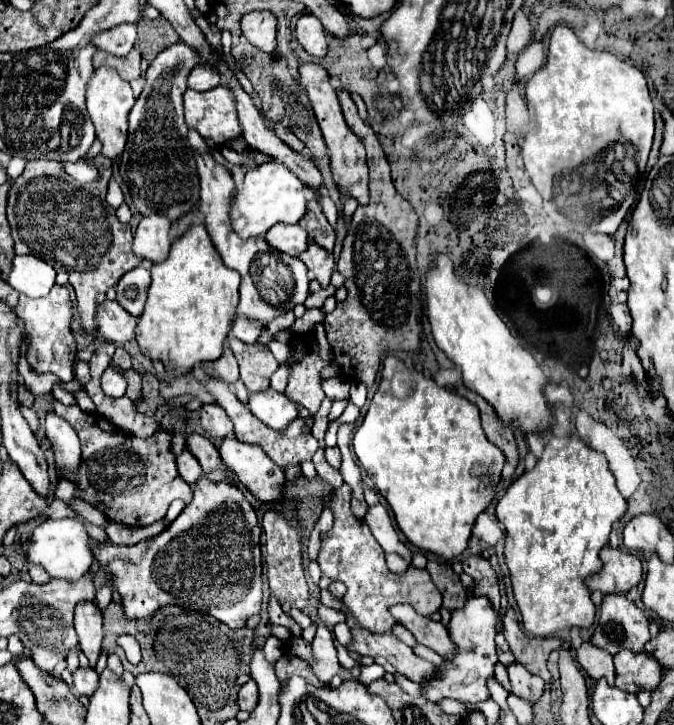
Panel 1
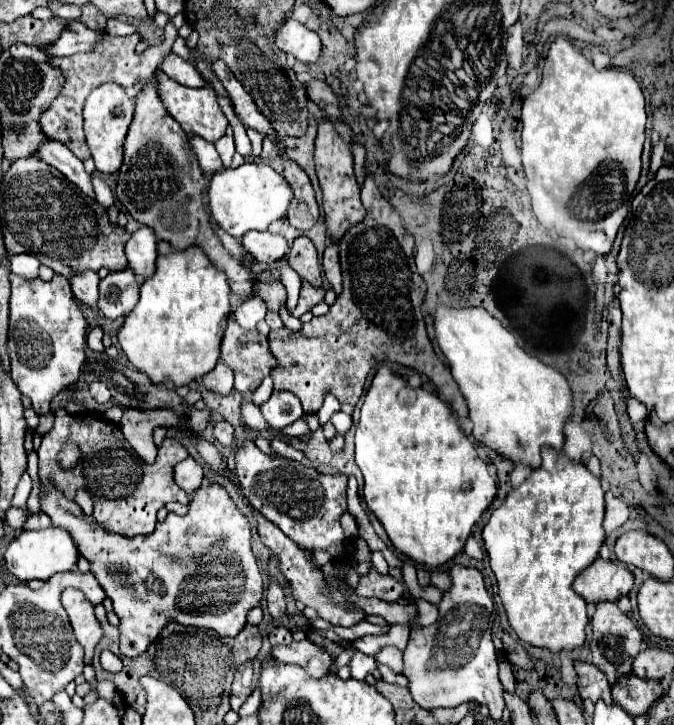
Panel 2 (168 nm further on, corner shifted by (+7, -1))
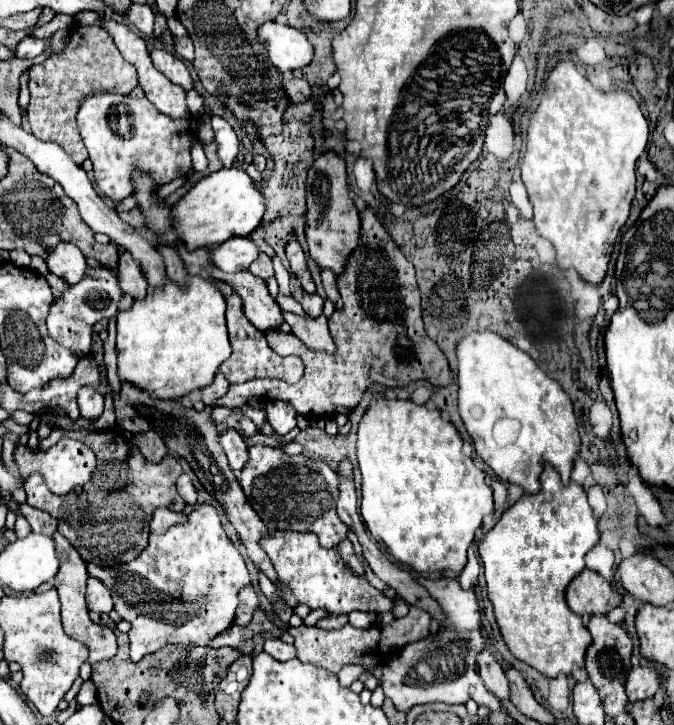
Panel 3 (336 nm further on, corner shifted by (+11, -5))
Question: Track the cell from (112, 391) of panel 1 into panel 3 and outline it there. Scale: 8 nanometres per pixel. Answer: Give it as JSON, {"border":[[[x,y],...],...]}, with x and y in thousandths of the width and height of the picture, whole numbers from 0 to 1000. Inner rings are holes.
{"border":[[[119,535],[116,563],[119,563],[122,577],[142,579],[142,577],[148,577],[148,571],[154,566],[154,546],[148,546],[148,541],[142,541],[142,535]]]}

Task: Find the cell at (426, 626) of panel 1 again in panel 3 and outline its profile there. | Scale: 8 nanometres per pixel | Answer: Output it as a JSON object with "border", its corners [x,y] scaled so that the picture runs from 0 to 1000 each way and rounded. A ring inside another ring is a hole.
{"border":[[[407,731],[389,739],[386,753],[401,767],[409,792],[412,808],[424,808],[442,828],[463,841],[481,839],[490,847],[519,847],[522,841],[549,841],[549,844],[579,844],[582,825],[558,814],[540,794],[528,792],[516,778],[510,778],[501,756],[478,756],[463,734],[427,734]]]}

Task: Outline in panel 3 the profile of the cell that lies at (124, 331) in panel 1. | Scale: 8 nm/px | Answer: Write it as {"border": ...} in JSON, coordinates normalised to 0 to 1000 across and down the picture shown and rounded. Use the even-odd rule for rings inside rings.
{"border":[[[89,334],[77,348],[65,356],[71,364],[71,372],[89,383],[95,383],[101,392],[113,392],[122,386],[131,364],[125,359],[125,350],[101,334]]]}

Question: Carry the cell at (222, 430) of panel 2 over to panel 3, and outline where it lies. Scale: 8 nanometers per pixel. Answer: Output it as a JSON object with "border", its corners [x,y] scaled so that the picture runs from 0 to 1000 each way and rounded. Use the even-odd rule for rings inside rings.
{"border":[[[338,590],[332,599],[326,599],[326,612],[338,629],[341,646],[356,654],[356,648],[362,646],[362,640],[368,637],[368,615],[359,604],[359,599],[347,590]]]}

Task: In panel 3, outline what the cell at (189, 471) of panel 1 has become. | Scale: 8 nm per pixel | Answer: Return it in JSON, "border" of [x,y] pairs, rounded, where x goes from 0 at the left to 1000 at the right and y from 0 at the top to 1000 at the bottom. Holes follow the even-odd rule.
{"border":[[[270,654],[270,657],[264,659],[264,681],[273,687],[273,692],[276,692],[276,695],[282,695],[282,698],[288,698],[288,695],[291,695],[294,681],[291,681],[288,668],[285,668],[285,662],[279,659],[279,654]]]}

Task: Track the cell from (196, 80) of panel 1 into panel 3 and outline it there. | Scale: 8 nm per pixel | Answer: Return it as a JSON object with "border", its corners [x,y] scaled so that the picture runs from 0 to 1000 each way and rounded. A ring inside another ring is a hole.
{"border":[[[228,69],[223,74],[223,80],[226,80],[231,97],[237,97],[252,113],[270,119],[273,124],[285,124],[288,121],[285,108],[282,108],[282,99],[279,99],[279,94],[273,91],[273,86],[267,80],[255,77],[246,69]]]}

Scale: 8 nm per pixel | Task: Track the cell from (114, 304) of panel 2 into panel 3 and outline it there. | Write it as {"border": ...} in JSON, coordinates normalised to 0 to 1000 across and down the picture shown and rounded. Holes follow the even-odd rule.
{"border":[[[134,370],[125,378],[125,386],[119,392],[101,394],[86,411],[80,411],[77,425],[68,439],[68,452],[71,461],[89,472],[95,480],[107,483],[110,491],[131,491],[131,455],[151,441],[151,439],[166,439],[175,433],[175,417],[181,411],[181,400],[175,394],[175,383],[169,375],[160,370]]]}

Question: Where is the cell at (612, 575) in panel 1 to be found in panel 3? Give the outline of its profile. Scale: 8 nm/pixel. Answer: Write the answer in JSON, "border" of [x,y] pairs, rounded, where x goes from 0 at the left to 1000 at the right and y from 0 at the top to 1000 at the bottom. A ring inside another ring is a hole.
{"border":[[[866,783],[843,806],[840,833],[858,850],[896,850],[920,833],[920,819],[899,797]]]}

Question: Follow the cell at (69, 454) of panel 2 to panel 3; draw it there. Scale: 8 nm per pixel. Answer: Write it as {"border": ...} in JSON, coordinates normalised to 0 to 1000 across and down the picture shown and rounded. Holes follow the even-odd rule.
{"border":[[[104,604],[86,607],[71,621],[59,621],[59,618],[47,621],[47,618],[42,618],[42,612],[24,612],[24,618],[21,618],[21,637],[27,643],[27,651],[30,651],[33,662],[42,662],[42,657],[47,651],[56,651],[56,654],[65,657],[65,665],[68,665],[71,676],[77,681],[83,681],[83,684],[104,681],[113,673],[119,673],[128,665],[134,665],[139,651],[142,651],[142,643],[145,643],[139,623],[128,612],[122,612],[116,607],[104,607]]]}

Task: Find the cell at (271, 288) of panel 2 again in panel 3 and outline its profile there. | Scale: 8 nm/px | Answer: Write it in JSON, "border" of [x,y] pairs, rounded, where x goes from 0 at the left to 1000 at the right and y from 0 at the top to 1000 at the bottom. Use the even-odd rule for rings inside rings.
{"border":[[[386,348],[386,353],[380,356],[380,361],[377,361],[368,372],[371,372],[374,378],[386,381],[389,386],[395,386],[395,383],[407,381],[407,372],[404,372],[404,359],[401,359],[401,353],[398,353],[398,350],[392,350],[392,348]]]}

